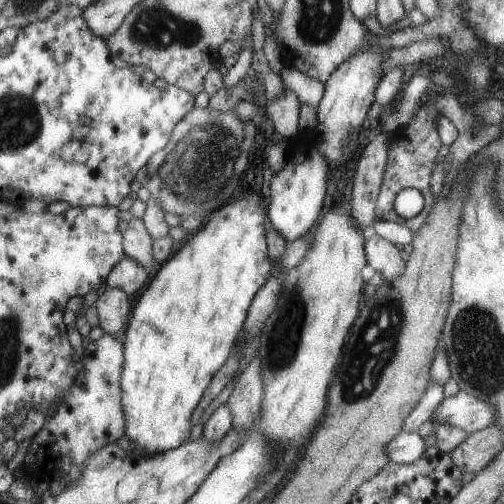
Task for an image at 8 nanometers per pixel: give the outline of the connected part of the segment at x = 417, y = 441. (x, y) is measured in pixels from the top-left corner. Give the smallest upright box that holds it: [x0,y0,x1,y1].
[384,431,426,464]

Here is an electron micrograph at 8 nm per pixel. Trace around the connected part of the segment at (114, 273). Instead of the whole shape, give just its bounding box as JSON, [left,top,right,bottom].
[105,256,149,296]

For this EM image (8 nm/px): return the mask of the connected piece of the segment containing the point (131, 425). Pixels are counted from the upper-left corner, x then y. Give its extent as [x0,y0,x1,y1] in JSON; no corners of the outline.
[120,189,311,454]

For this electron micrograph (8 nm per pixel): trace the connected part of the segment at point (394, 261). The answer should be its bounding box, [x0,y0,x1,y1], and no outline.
[364,232,405,281]

